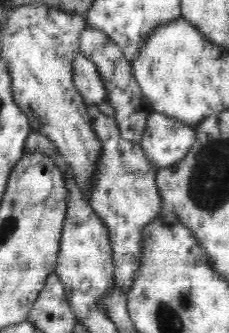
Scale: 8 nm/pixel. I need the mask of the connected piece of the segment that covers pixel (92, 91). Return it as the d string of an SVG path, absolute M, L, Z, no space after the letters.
M80 52L75 55L72 65L74 70L72 71L73 84L83 100L87 104L94 105L106 102L107 89L98 74L96 64Z

